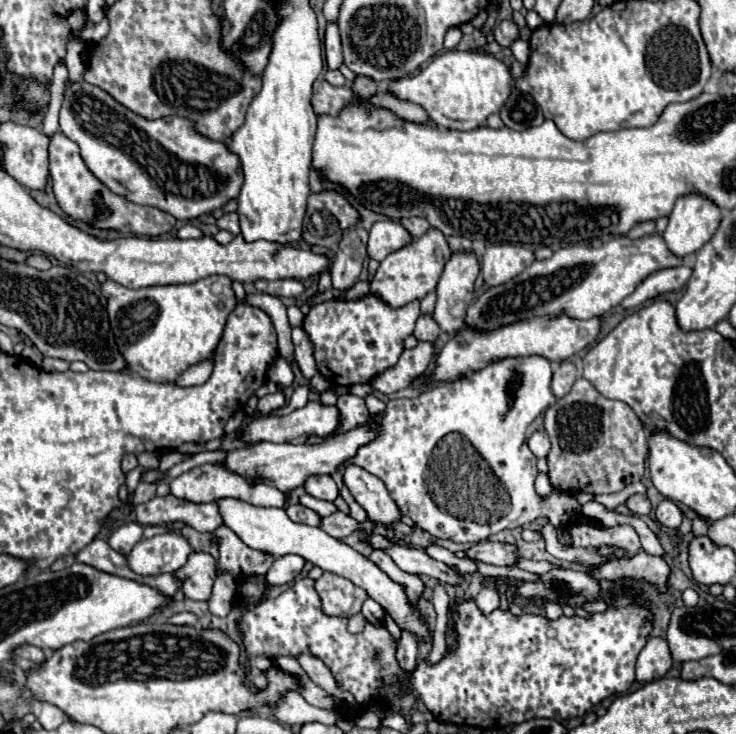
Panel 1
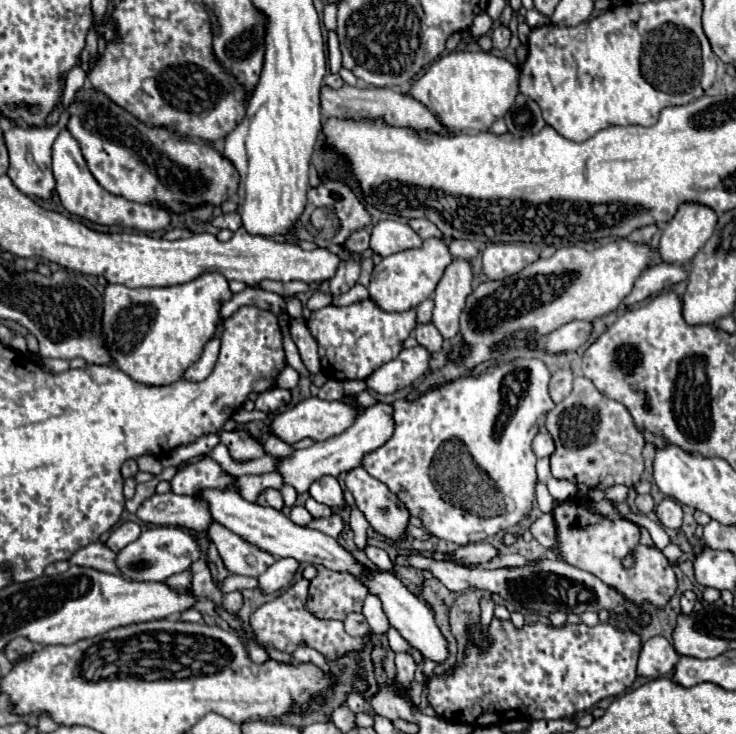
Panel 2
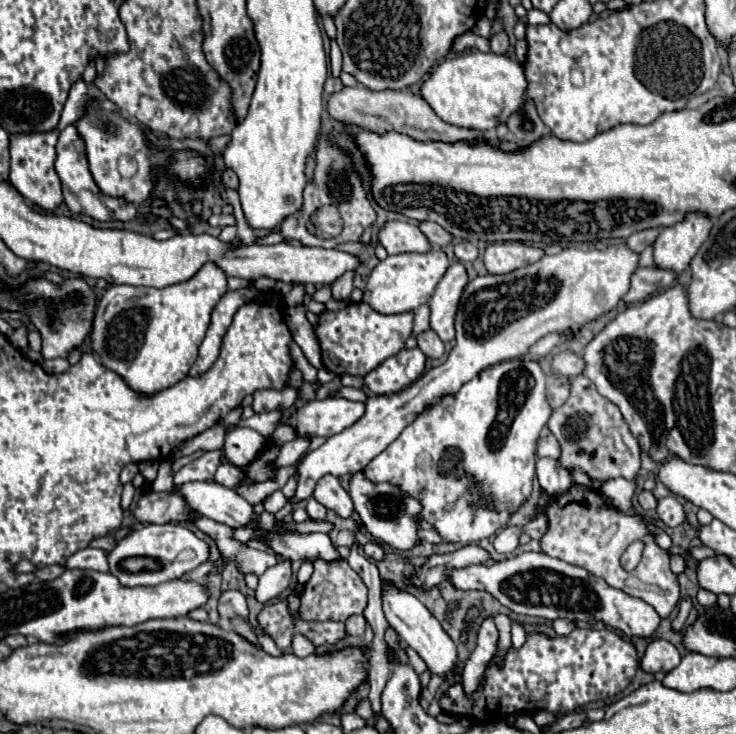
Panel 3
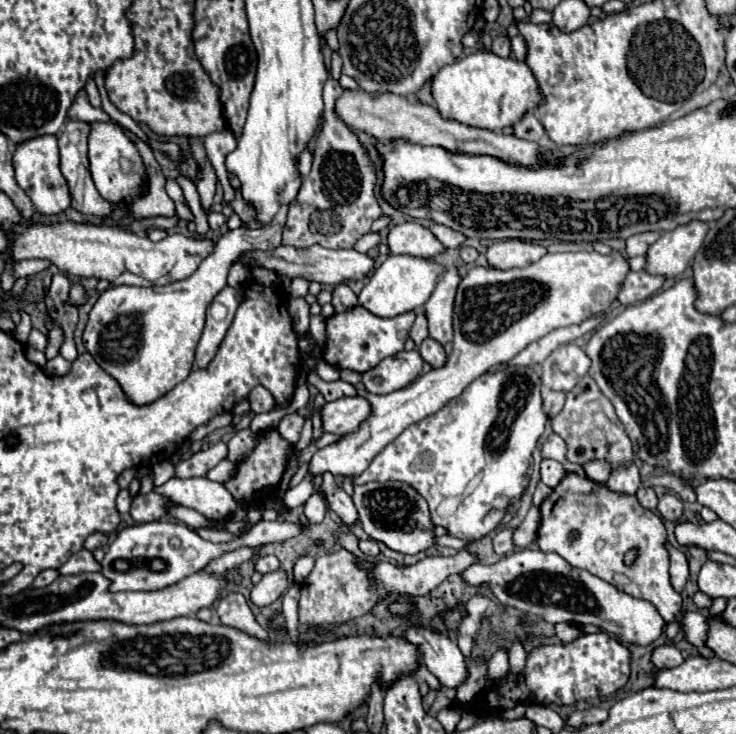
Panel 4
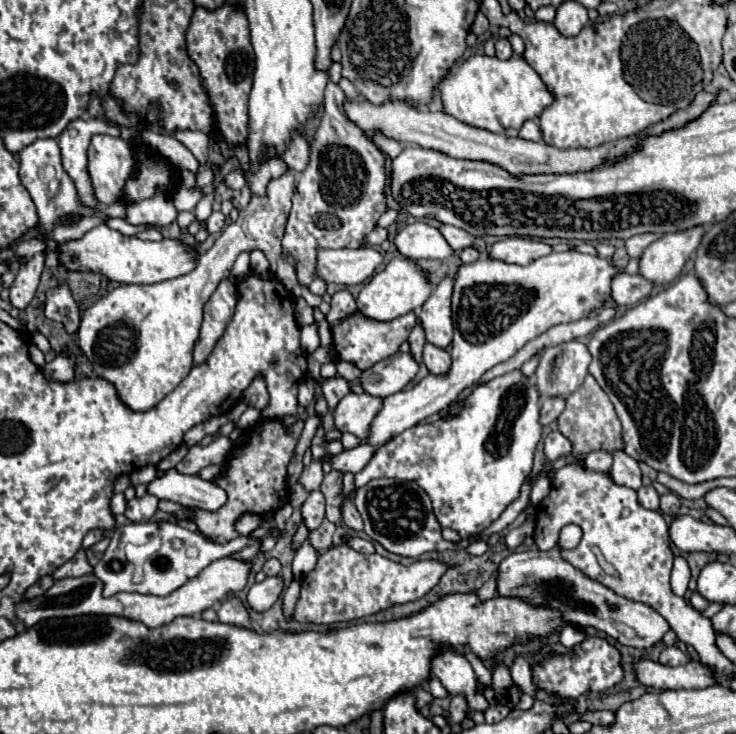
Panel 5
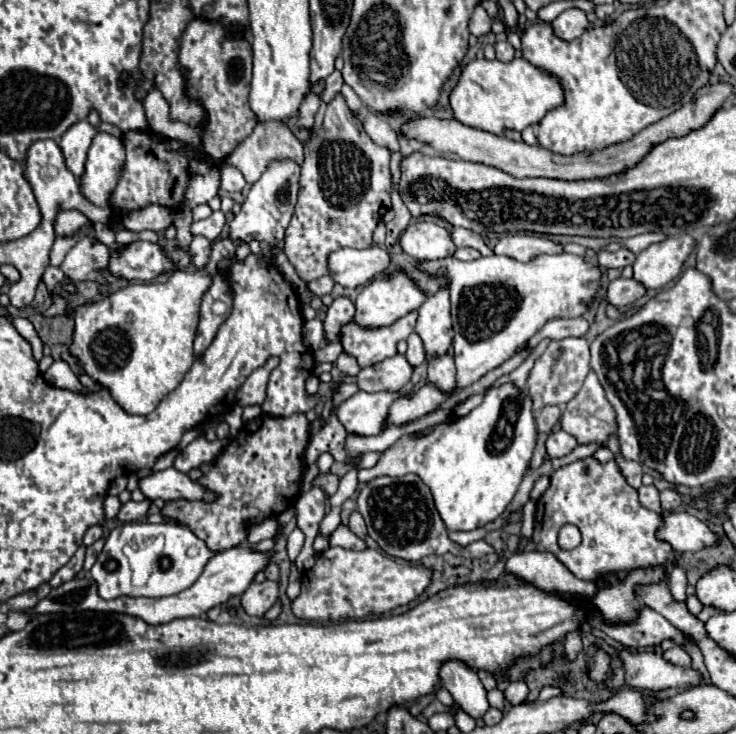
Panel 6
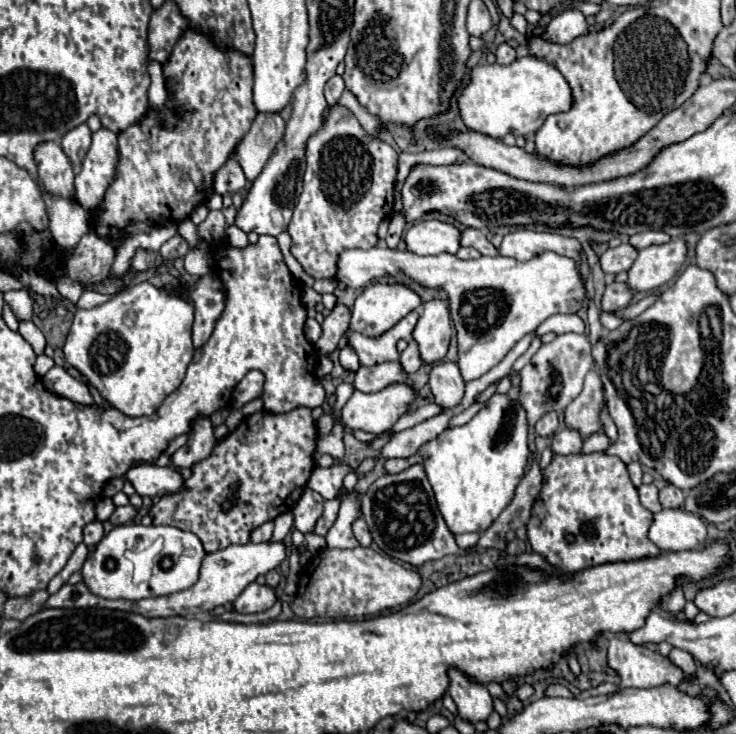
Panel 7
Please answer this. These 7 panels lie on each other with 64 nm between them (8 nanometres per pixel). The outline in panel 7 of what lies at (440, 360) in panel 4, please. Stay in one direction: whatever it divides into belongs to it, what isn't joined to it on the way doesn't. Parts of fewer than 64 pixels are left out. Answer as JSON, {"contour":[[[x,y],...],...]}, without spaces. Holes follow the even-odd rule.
{"contour":[[[454,362],[432,364],[428,384],[432,388],[434,402],[444,406],[444,410],[460,404],[460,400],[464,396],[464,386],[466,386],[460,376],[460,370]]]}

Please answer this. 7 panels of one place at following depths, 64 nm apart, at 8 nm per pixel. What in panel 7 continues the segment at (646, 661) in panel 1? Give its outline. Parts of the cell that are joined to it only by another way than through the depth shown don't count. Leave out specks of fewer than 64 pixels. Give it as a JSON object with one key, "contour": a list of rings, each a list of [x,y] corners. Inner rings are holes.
{"contour":[[[672,648],[670,654],[668,654],[668,658],[670,658],[672,664],[676,664],[678,668],[684,670],[686,678],[692,678],[696,666],[694,666],[694,658],[692,658],[688,652],[684,652],[684,650],[680,650],[680,648]]]}

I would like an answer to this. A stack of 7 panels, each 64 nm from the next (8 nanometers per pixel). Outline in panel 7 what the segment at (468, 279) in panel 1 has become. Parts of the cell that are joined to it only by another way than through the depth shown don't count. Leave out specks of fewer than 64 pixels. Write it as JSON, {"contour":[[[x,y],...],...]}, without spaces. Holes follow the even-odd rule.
{"contour":[[[434,298],[424,302],[422,314],[414,328],[414,340],[420,344],[422,362],[434,364],[444,360],[450,338],[452,338],[452,324],[450,324],[450,310],[448,300]]]}

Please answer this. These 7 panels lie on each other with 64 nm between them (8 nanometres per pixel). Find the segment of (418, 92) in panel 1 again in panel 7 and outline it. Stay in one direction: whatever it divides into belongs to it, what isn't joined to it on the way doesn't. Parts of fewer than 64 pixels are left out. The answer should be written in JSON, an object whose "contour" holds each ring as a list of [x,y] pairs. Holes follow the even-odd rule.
{"contour":[[[524,56],[508,66],[500,66],[498,62],[476,64],[470,70],[470,82],[462,88],[456,102],[460,118],[470,130],[496,138],[504,138],[506,134],[530,136],[536,134],[550,114],[566,112],[572,106],[572,90],[564,76],[548,62]]]}

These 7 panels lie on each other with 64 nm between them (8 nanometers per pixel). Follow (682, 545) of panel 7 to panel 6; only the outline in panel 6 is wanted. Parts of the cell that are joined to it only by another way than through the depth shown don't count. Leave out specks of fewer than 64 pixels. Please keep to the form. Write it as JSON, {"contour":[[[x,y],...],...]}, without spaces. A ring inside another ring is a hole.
{"contour":[[[670,512],[668,516],[664,516],[664,526],[660,528],[658,536],[682,554],[720,544],[720,534],[712,532],[706,522],[688,512]]]}

